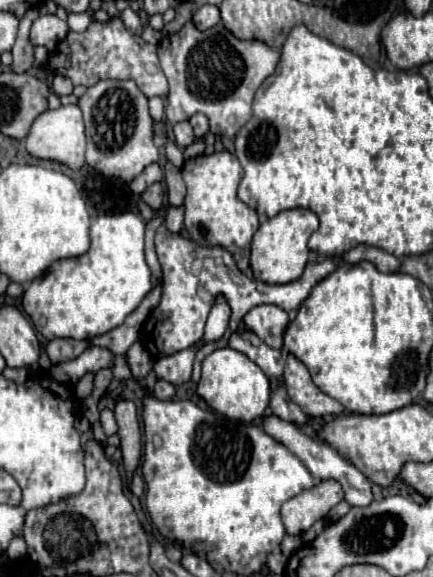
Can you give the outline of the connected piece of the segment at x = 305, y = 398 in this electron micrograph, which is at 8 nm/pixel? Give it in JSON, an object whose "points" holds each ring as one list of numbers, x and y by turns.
{"points":[[285,355,283,381,289,393,289,399,297,403,309,417,329,419,343,413,343,407,333,397,319,391,319,387,311,381,307,367,293,355]]}

